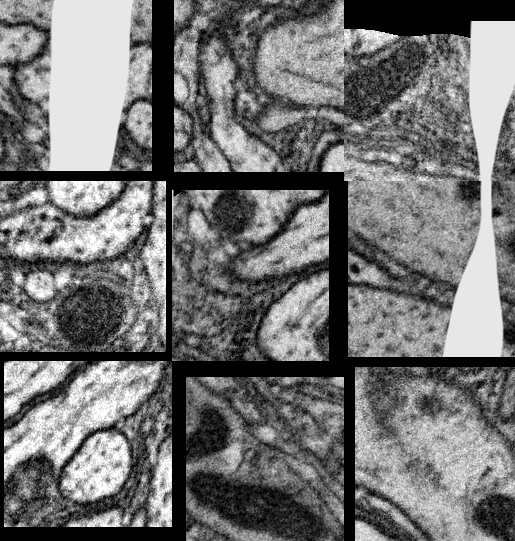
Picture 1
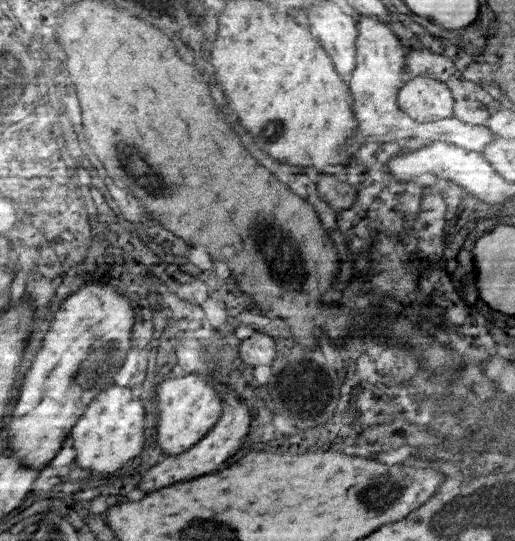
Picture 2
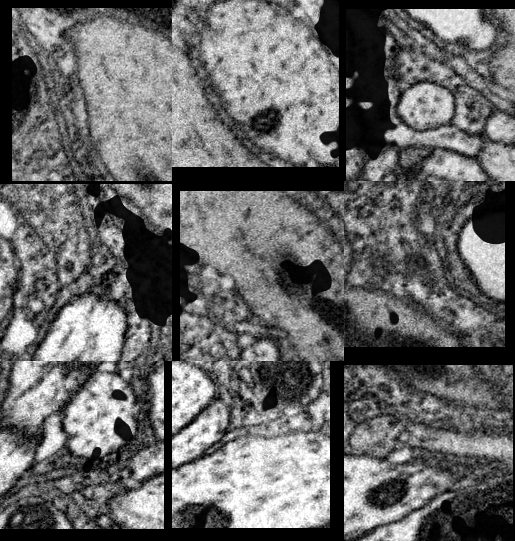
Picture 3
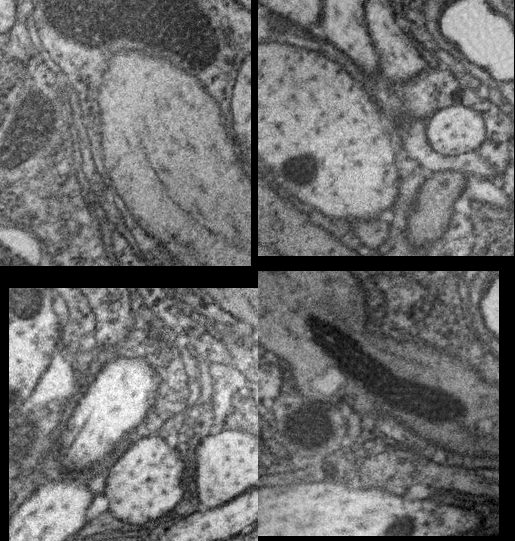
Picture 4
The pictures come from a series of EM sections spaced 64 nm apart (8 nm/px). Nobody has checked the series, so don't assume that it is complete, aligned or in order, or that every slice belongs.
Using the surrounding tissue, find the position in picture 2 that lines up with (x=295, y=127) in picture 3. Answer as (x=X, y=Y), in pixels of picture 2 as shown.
(x=300, y=141)

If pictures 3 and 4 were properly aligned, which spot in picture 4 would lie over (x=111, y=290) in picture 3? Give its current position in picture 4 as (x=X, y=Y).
(x=151, y=343)

